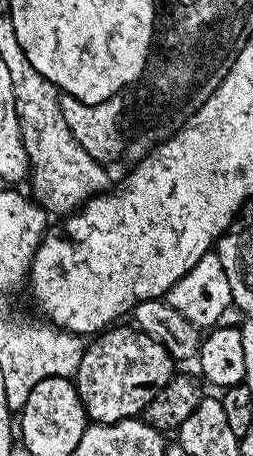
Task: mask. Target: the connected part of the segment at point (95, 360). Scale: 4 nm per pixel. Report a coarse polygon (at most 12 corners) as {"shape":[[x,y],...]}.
{"shape":[[134,326],[95,335],[80,358],[80,402],[95,424],[145,413],[176,375]]}

